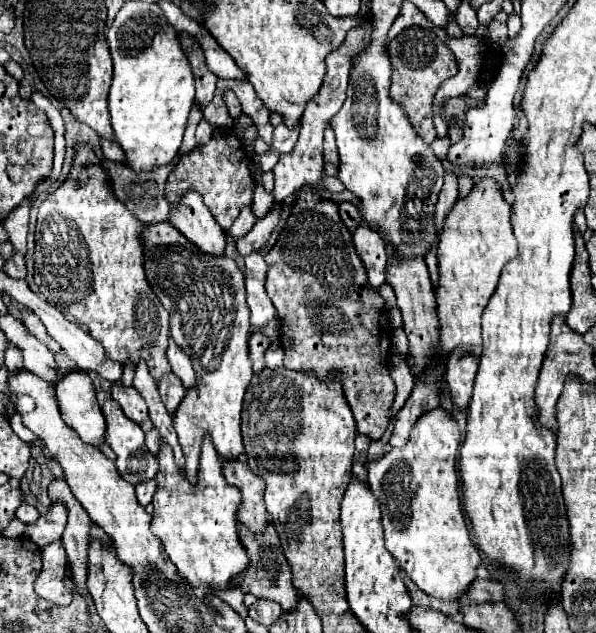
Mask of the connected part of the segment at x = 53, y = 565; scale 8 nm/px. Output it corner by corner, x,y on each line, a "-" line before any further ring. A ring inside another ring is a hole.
55,541
47,547
43,547
41,551
43,551
43,571
41,571
39,579
35,581
37,595
47,601
53,601
55,605
69,605
73,595
63,585
65,563
67,563
63,543

